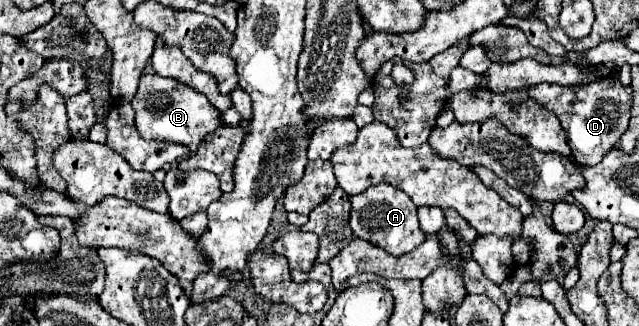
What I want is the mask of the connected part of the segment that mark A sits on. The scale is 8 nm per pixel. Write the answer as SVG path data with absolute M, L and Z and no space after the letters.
M390 184L370 186L362 194L350 196L350 202L352 202L350 228L356 238L368 240L374 246L384 248L392 256L408 254L426 240L426 234L420 230L420 224L416 218L416 206L404 192L392 188Z

